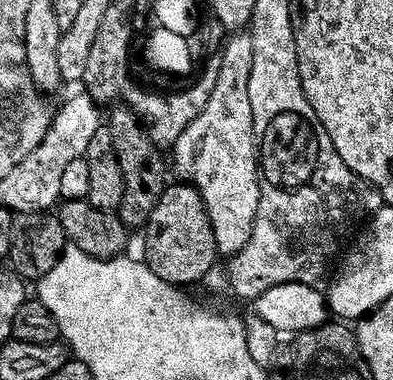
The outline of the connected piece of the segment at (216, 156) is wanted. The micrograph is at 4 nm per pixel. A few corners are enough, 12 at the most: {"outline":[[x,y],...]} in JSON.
{"outline":[[253,38],[222,49],[205,110],[173,145],[230,258],[249,242],[259,162]]}

